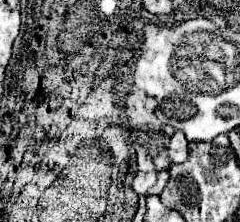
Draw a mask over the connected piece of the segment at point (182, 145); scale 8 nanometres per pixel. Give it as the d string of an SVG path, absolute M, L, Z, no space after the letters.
M180 130L174 132L174 136L170 138L168 158L170 158L170 164L182 164L188 158L188 140L182 136Z

